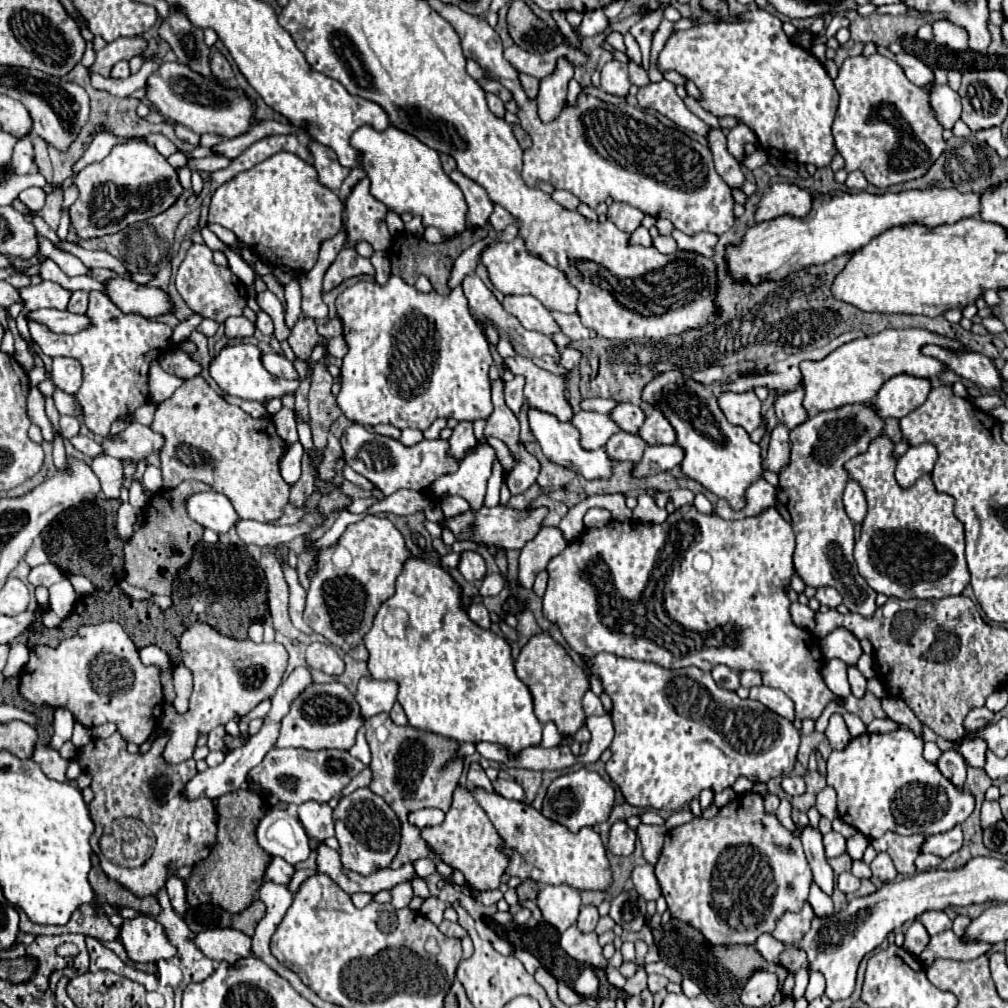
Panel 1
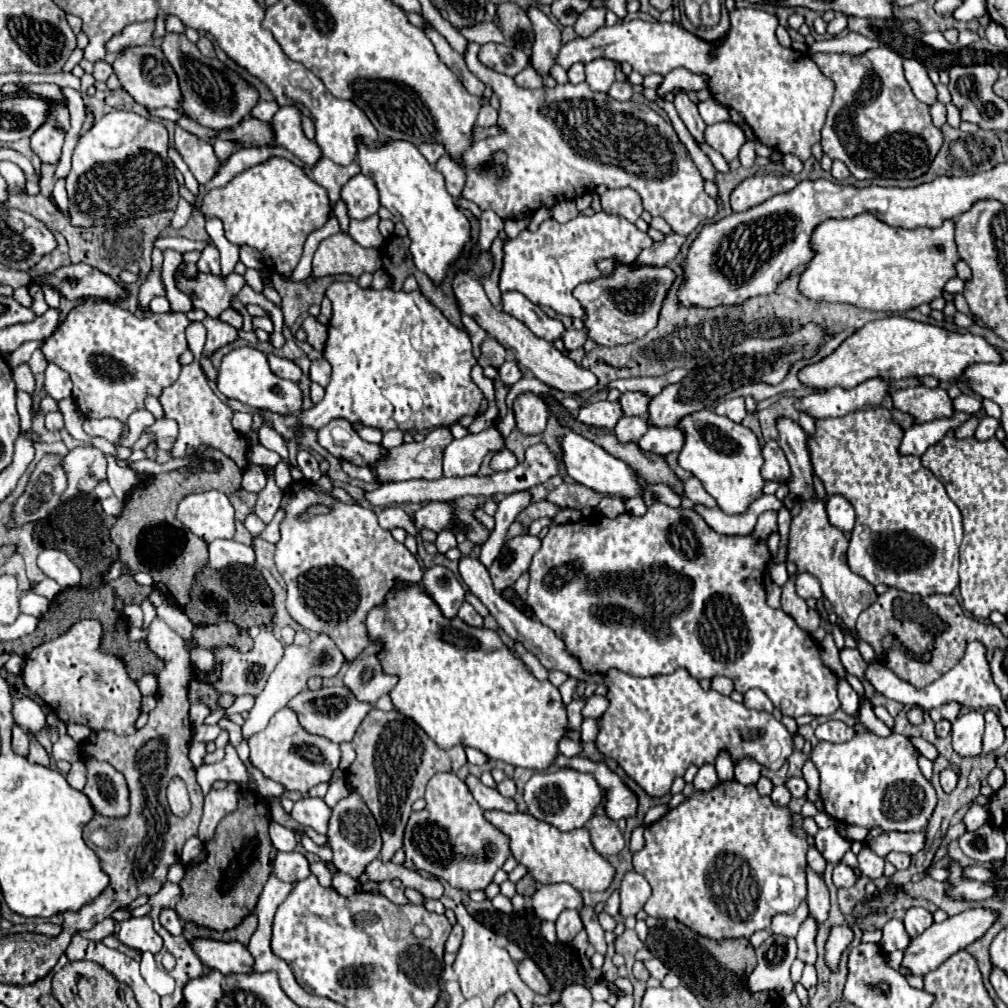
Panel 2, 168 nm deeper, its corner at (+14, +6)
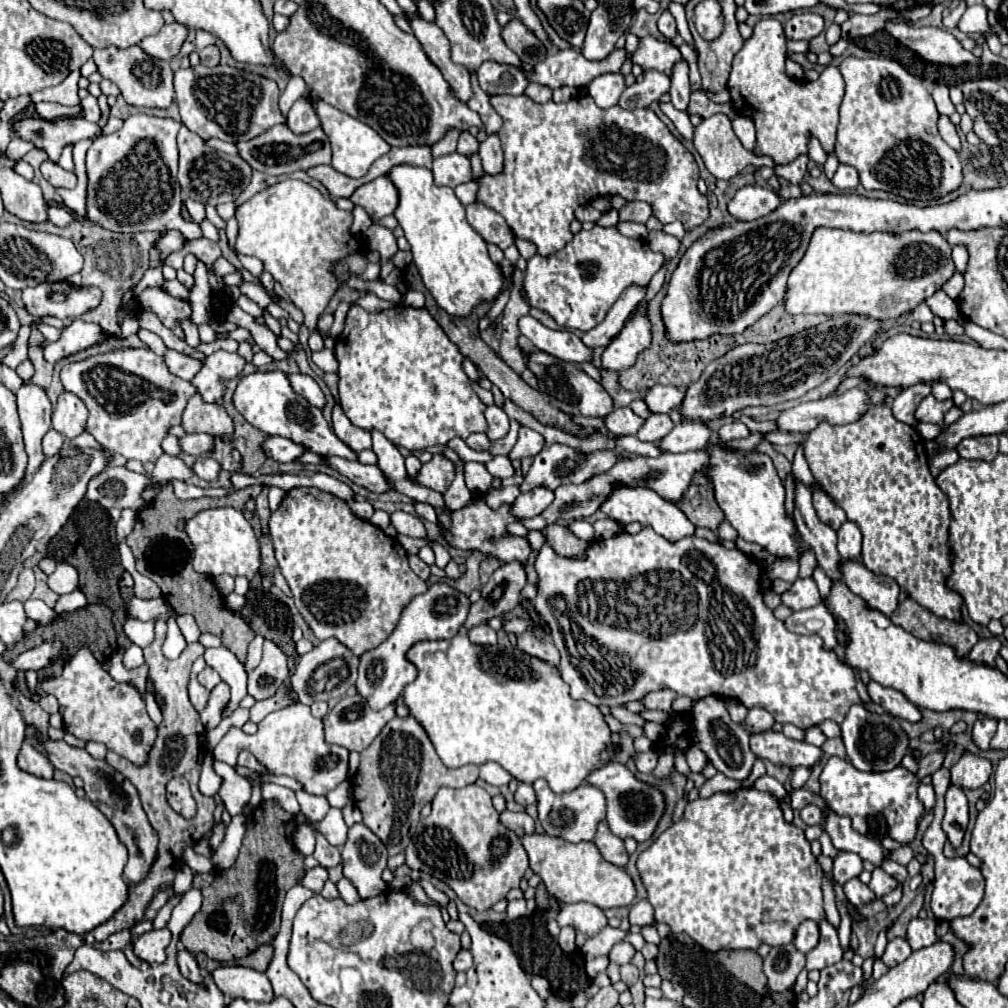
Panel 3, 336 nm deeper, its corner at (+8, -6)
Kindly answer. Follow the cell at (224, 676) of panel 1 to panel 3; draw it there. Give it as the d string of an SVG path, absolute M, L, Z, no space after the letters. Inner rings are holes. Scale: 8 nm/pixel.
M266 641L260 665L248 673L248 693L256 701L270 699L288 679L288 673L290 671L288 671L286 655L282 653L282 649L276 643Z

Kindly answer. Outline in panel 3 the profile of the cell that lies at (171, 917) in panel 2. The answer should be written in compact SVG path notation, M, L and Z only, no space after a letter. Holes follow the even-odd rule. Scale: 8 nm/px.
M180 949L178 951L178 965L180 965L180 971L186 979L194 981L194 983L200 983L202 981L202 975L198 971L198 963L194 959L194 955L188 951L188 949Z

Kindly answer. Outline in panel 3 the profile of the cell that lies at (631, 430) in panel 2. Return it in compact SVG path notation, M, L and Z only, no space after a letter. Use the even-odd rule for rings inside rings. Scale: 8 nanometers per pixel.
M650 415L644 425L640 427L640 431L636 433L636 437L640 441L650 441L650 443L658 443L670 429L674 427L672 419L668 415Z

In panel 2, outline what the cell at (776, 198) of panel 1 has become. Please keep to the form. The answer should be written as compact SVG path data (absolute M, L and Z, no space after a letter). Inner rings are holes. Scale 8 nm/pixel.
M752 175L746 177L744 181L740 181L732 195L730 195L730 205L732 211L748 211L754 205L764 203L766 199L790 191L798 185L798 181L792 175Z

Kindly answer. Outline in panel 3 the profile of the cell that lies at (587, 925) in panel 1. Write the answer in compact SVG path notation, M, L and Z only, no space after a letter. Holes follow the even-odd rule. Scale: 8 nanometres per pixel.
M562 927L560 935L558 935L558 945L560 945L560 949L562 949L564 953L572 953L572 951L576 949L574 939L576 939L574 929L570 929L570 927Z

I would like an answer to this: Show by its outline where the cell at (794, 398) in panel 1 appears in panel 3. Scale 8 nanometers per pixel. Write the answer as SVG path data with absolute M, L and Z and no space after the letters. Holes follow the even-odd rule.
M814 483L812 501L814 501L814 509L818 513L818 519L822 523L826 523L828 527L838 529L846 521L846 513L842 513L842 509L838 509L838 505L834 505L834 501L830 501L830 497L826 497L826 493L822 493L822 489L818 489L818 483Z

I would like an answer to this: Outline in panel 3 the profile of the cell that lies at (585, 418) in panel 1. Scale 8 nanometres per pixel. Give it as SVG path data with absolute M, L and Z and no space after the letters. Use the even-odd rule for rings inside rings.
M618 407L604 419L608 433L614 433L614 435L634 435L642 427L642 423L644 419L634 415L630 407Z

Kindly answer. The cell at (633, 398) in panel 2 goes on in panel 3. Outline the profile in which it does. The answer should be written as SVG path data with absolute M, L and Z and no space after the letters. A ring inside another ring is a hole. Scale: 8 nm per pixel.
M654 385L648 395L644 397L648 411L650 413L670 413L672 409L676 409L680 405L684 397L684 389L682 387L664 387L664 385Z

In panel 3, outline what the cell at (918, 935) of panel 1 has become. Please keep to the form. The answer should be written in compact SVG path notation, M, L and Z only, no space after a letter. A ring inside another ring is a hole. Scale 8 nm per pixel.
M896 937L896 939L888 941L886 951L884 951L884 955L882 955L882 961L884 961L888 967L896 967L896 965L902 963L904 959L908 959L910 953L912 953L912 949L910 949L910 945L908 945L908 939Z

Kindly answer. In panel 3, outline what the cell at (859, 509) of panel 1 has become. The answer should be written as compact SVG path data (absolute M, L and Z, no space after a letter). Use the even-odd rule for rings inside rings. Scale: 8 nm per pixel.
M846 521L838 531L838 553L842 559L856 559L862 551L862 531L852 521Z

